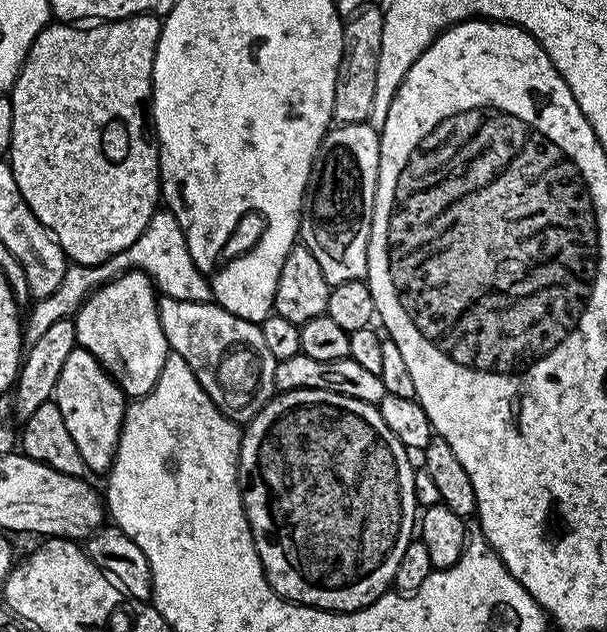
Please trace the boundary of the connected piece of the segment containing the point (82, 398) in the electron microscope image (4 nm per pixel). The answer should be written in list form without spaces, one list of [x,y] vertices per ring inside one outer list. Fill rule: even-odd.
[[[77,349],[66,357],[66,365],[62,365],[62,373],[58,373],[54,401],[58,409],[62,409],[62,421],[66,421],[66,429],[70,437],[74,437],[74,445],[78,445],[78,453],[82,453],[82,461],[86,461],[88,471],[107,472],[116,455],[124,424],[126,396],[123,389],[90,352]]]

